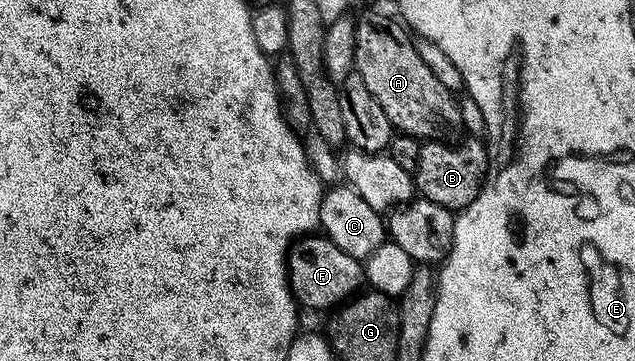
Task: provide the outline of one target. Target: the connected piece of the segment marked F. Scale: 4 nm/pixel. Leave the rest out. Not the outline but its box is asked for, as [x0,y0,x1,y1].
[286,236,364,311]

